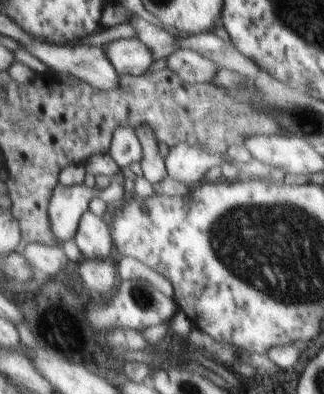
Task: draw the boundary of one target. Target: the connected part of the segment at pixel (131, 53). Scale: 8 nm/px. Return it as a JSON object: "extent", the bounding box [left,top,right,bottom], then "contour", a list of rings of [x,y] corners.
{"extent":[106,36,154,77],"contour":[[[136,36],[110,42],[106,46],[106,54],[120,77],[144,75],[144,72],[154,64],[152,52]]]}

